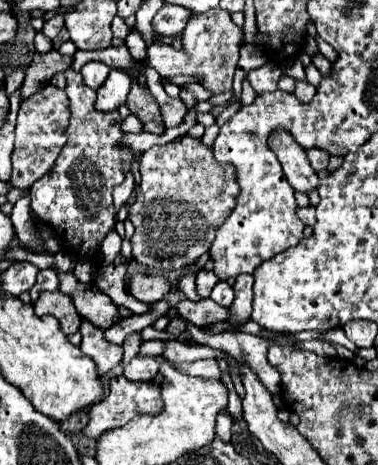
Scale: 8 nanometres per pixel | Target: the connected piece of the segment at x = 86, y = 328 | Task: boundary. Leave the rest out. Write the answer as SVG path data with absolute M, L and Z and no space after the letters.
M81 320L79 332L83 336L79 348L83 350L85 356L91 356L91 360L95 360L101 376L105 376L113 366L117 366L121 362L123 346L115 346L115 344L105 342L101 328L93 326L89 320Z

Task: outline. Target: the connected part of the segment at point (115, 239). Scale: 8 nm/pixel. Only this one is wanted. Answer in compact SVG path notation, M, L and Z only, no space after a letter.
M111 230L111 232L105 236L103 244L101 244L101 252L99 252L101 264L103 264L103 266L113 264L113 260L115 260L117 254L119 254L119 250L121 250L121 236L117 234L117 230Z

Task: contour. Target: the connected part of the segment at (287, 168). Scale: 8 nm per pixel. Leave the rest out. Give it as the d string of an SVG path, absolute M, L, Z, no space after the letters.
M275 130L269 138L271 150L277 154L283 172L289 180L289 184L295 188L295 192L311 194L319 186L319 176L311 168L305 150L293 140L291 134L285 130Z

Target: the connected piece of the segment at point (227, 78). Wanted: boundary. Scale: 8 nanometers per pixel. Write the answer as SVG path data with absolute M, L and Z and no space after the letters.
M213 8L211 12L203 12L199 16L193 14L187 28L183 30L181 44L181 50L165 44L153 44L147 50L149 66L153 66L163 78L177 74L199 78L199 84L211 94L223 94L231 90L233 74L239 60L239 48L243 44L243 30L231 20L227 10Z

